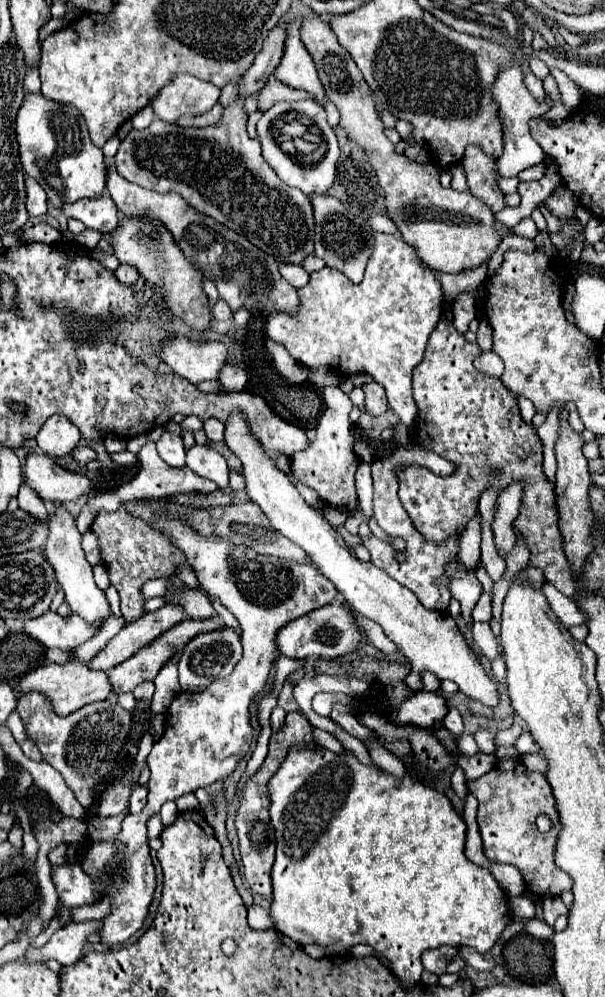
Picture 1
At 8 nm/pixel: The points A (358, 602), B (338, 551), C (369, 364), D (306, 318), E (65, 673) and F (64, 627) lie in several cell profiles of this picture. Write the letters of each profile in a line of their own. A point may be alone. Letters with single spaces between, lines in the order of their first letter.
A B
C D
E
F

